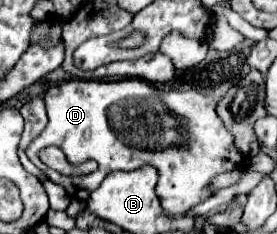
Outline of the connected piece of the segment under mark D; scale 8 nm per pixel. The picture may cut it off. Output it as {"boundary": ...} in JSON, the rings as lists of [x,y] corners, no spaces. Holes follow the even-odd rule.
{"boundary":[[[124,78],[124,80],[110,80],[110,82],[66,80],[58,86],[48,88],[48,92],[44,94],[44,102],[46,102],[46,112],[48,112],[50,122],[44,128],[44,132],[30,144],[26,154],[42,172],[48,174],[50,180],[60,184],[68,192],[68,196],[76,198],[76,200],[86,200],[88,194],[96,186],[100,186],[100,182],[106,178],[106,174],[110,174],[114,170],[136,170],[144,164],[152,164],[158,170],[156,196],[160,198],[162,208],[166,214],[178,216],[212,196],[212,192],[208,190],[208,184],[218,174],[240,168],[246,162],[246,156],[234,146],[234,136],[226,130],[226,126],[218,118],[218,114],[214,110],[216,102],[210,96],[204,96],[196,90],[166,92],[166,90],[158,88],[156,84],[140,80],[140,78]],[[46,146],[58,146],[66,154],[67,160],[75,166],[86,160],[96,160],[98,170],[92,174],[86,174],[86,176],[80,176],[80,178],[66,178],[40,162],[38,152]]]}

